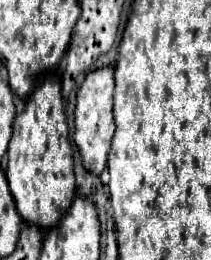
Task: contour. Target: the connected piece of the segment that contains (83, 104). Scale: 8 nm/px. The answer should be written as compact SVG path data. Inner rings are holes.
M102 67L86 75L84 83L76 93L76 111L74 111L74 141L82 155L84 167L88 171L100 173L106 165L106 157L110 151L110 139L114 135L114 121L112 121L112 93L114 93L114 69Z

